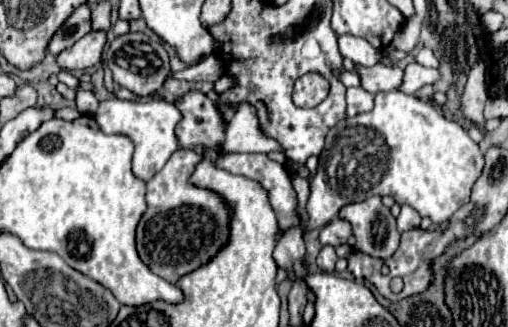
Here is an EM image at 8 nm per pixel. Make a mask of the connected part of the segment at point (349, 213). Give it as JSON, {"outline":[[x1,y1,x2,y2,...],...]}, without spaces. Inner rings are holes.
{"outline":[[369,197,361,203,345,205,339,211,339,217,347,219,353,227,357,239,357,249,373,257,391,257,399,247,397,221,391,215,389,207,381,203,381,197]]}

